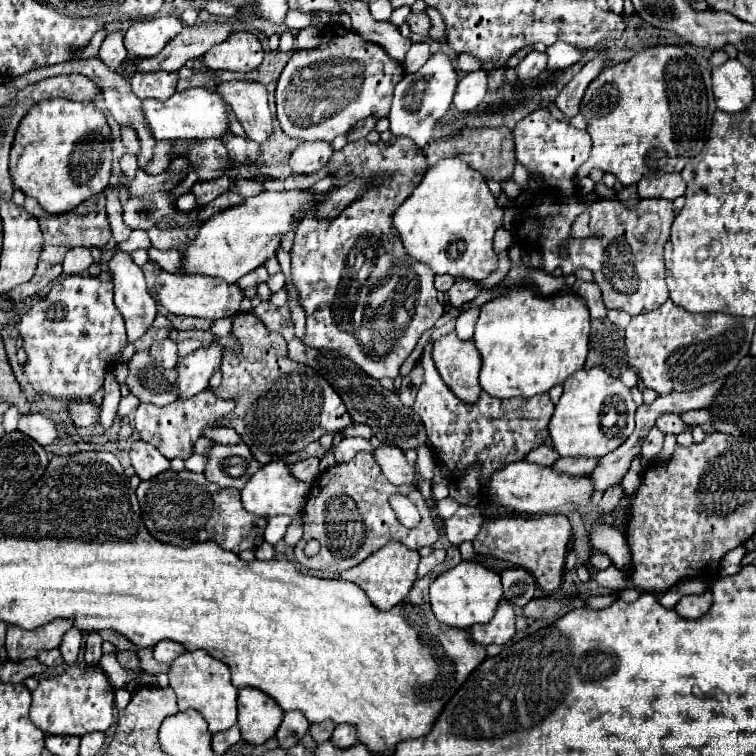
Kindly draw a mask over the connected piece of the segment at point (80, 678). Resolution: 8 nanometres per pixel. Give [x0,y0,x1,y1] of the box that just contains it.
[30,667,114,735]

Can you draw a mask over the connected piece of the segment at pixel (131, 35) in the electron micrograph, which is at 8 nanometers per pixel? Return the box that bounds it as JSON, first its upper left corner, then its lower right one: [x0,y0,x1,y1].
[124,15,182,57]

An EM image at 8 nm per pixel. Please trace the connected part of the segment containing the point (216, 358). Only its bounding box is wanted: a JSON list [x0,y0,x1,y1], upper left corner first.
[176,345,224,399]

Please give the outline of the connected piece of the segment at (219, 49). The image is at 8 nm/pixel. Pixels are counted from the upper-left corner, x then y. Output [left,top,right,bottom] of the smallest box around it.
[204,31,264,71]

